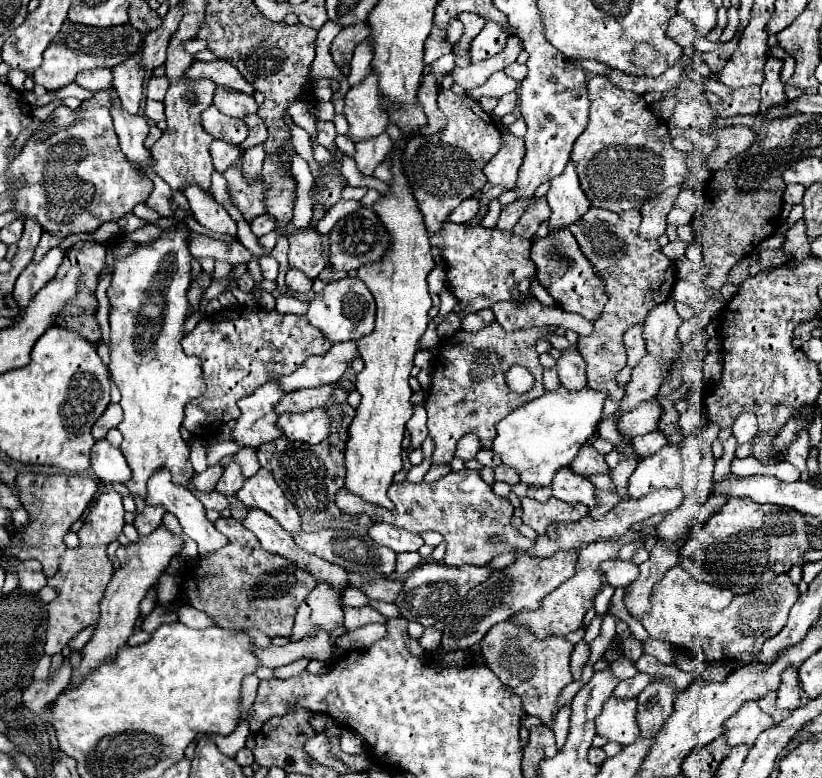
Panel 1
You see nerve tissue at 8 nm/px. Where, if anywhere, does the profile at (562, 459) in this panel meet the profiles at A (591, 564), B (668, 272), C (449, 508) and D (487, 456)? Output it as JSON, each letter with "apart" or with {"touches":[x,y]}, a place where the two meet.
{"A":"apart","B":{"touches":[605,398]},"C":"apart","D":{"touches":[497,455]}}

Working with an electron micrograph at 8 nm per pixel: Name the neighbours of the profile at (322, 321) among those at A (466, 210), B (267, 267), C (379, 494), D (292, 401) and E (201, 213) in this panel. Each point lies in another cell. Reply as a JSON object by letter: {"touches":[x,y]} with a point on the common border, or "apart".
{"A":"apart","B":"apart","C":{"touches":[375,306]},"D":"apart","E":"apart"}

